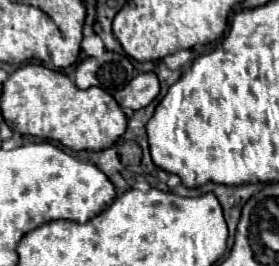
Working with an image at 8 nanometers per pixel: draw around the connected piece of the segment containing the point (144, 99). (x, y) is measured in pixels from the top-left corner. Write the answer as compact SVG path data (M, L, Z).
M154 72L148 74L138 74L134 80L130 80L122 90L114 94L116 102L120 108L130 108L130 110L140 110L146 108L160 92L160 84Z

